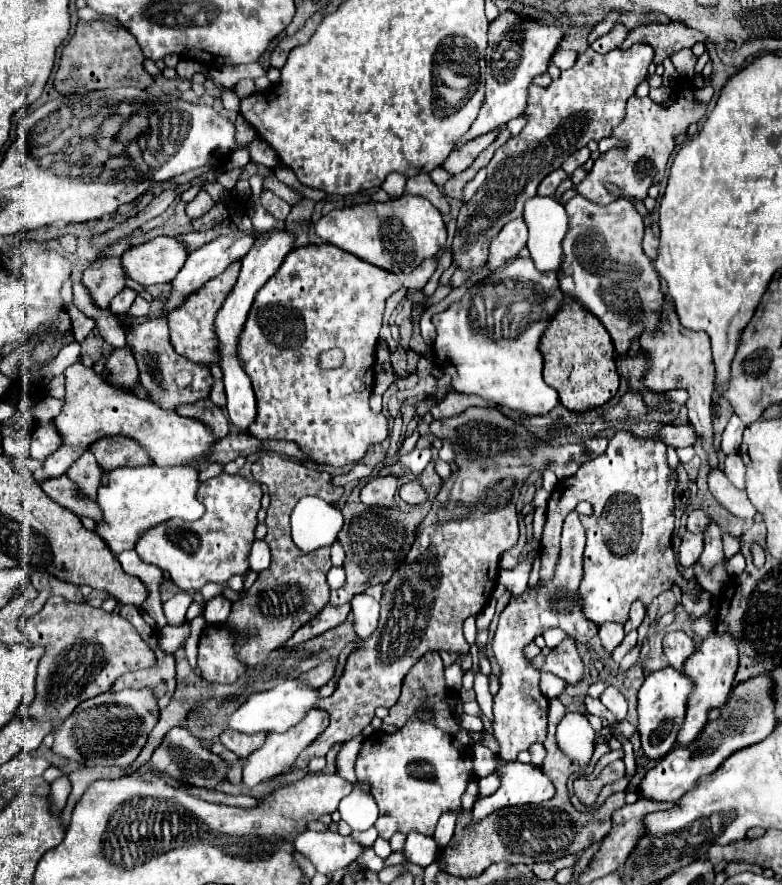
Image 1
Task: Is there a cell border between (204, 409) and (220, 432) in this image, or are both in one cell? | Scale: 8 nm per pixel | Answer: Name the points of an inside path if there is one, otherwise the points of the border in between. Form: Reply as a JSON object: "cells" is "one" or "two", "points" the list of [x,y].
{"cells":"one","points":[[212,421]]}

